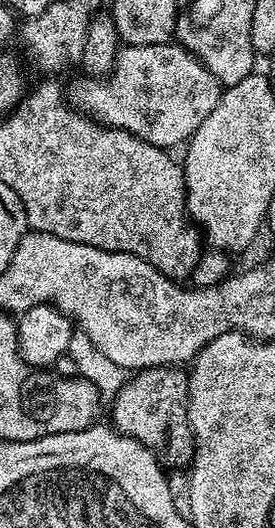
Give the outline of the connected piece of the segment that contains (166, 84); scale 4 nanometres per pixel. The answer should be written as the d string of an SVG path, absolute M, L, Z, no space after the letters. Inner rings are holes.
M148 44L147 46L123 45L114 61L114 69L101 78L77 76L68 86L68 101L75 110L101 122L115 130L126 130L138 138L143 138L148 144L163 148L181 147L190 141L191 136L208 120L208 112L216 108L223 87L218 78L194 54L189 54L185 48L177 44Z

